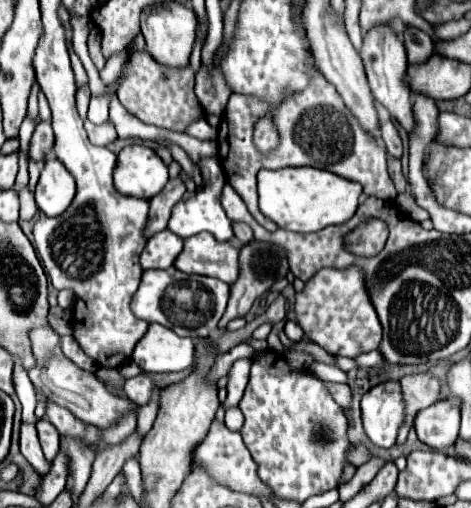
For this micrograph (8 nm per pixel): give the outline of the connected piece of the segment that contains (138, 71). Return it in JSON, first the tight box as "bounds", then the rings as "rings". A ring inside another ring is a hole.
{"bounds":[120,51,198,131],"rings":[[[134,51],[128,67],[128,75],[122,81],[120,89],[120,103],[126,103],[126,111],[136,115],[140,121],[172,129],[172,131],[184,131],[194,119],[198,119],[198,99],[194,95],[194,73],[190,67],[182,71],[170,71],[168,67],[162,67],[146,55],[146,51]]]}

